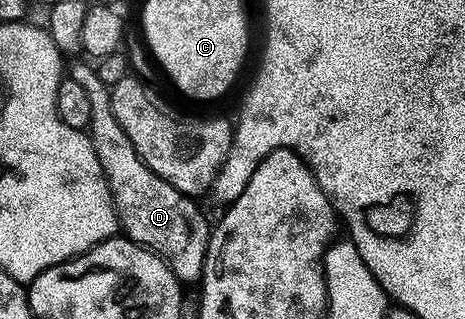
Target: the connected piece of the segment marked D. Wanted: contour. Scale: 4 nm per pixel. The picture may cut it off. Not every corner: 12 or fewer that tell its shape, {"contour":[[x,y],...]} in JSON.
{"contour":[[96,67],[68,79],[91,101],[87,135],[120,231],[182,285],[205,271],[209,224],[119,126]]}

